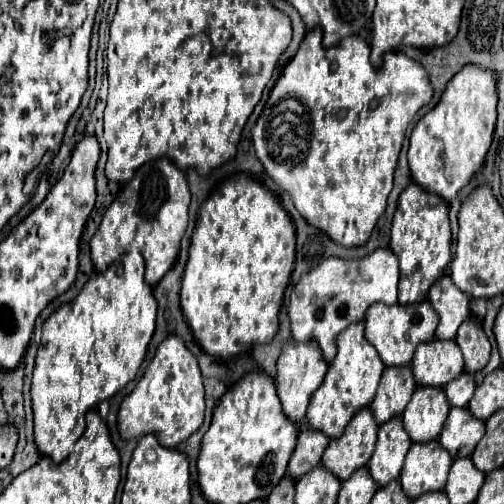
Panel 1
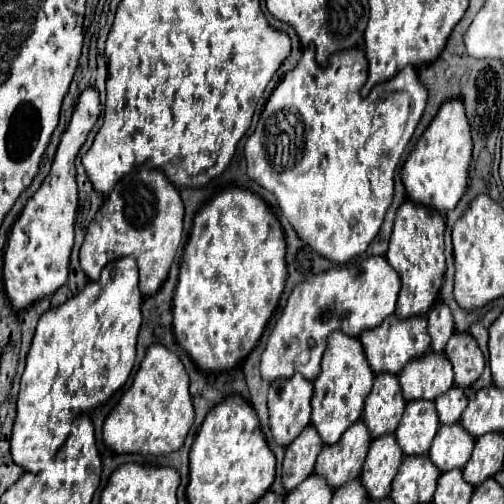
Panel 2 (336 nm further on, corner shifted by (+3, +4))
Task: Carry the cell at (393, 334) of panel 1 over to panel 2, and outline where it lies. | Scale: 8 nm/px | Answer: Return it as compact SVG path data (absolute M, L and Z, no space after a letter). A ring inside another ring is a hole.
M390 315L388 319L384 319L384 323L380 327L376 327L376 331L364 331L364 335L360 335L360 343L364 347L366 359L370 363L370 369L374 371L374 375L380 375L380 373L398 375L406 363L410 363L412 359L418 359L420 355L424 355L430 349L426 317L422 315L422 317L398 319L396 315Z

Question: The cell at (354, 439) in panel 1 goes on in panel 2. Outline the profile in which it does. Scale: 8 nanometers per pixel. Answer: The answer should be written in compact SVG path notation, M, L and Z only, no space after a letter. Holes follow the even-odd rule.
M356 421L334 445L324 445L314 473L322 475L332 489L358 479L362 473L362 463L370 447L370 433L362 421Z

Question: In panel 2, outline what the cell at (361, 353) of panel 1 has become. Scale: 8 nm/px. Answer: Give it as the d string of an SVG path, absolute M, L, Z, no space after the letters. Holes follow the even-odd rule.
M340 331L330 335L328 349L320 363L322 371L314 379L314 395L312 395L312 419L310 423L320 431L320 437L326 445L334 445L342 433L362 417L364 399L372 389L374 373L364 359L364 349L358 339L352 339Z

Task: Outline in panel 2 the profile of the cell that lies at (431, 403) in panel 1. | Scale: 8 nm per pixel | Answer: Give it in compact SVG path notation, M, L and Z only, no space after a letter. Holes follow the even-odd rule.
M416 401L408 403L400 425L396 429L398 445L402 447L404 455L426 455L432 439L440 427L436 407L428 401Z

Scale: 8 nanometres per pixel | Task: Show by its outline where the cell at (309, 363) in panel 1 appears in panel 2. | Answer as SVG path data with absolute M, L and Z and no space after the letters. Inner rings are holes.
M302 375L292 379L280 379L280 383L270 385L268 411L270 411L270 431L278 445L288 447L296 435L310 423L310 399L312 381Z

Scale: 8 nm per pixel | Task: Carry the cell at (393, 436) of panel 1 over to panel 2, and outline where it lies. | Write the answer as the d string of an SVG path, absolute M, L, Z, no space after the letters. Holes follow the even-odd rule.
M382 435L372 441L360 475L370 499L386 499L390 495L390 485L402 459L404 453L394 435Z

